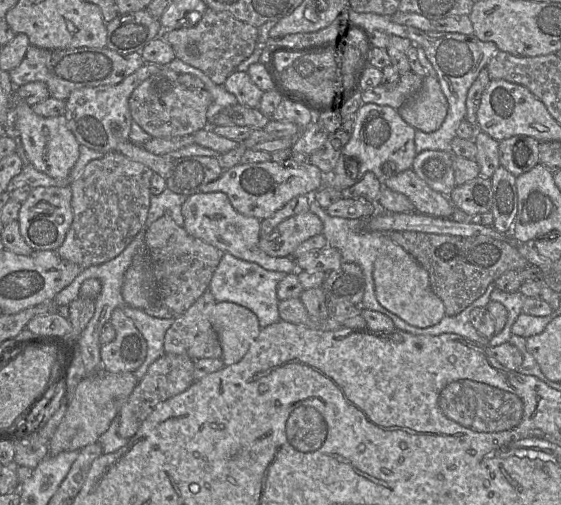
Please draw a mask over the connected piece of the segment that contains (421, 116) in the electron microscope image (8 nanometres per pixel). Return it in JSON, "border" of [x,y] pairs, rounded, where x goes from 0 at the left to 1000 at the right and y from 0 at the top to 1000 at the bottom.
{"border":[[[747,89],[740,93],[759,150],[747,182],[709,220],[720,240],[740,257],[768,263],[790,246],[799,220],[799,200],[786,178],[774,135],[768,133],[759,109],[749,101],[752,93]]]}

